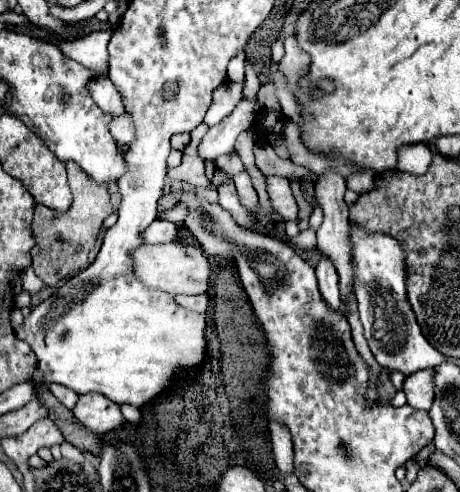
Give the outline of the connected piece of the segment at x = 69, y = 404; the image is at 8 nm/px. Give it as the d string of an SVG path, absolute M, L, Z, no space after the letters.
M44 384L68 410L72 410L74 406L76 406L76 402L78 402L78 394L72 390L72 388L66 388L66 386L62 386L62 384Z

